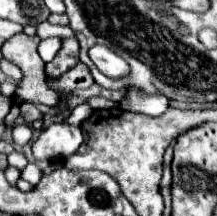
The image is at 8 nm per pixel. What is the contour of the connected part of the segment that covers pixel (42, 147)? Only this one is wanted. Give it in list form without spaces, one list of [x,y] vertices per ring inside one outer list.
[[[65,122],[59,124],[51,124],[49,128],[45,128],[39,136],[39,140],[35,140],[32,144],[33,154],[35,158],[67,158],[71,154],[77,152],[77,148],[83,144],[83,132],[79,126],[71,126]]]

